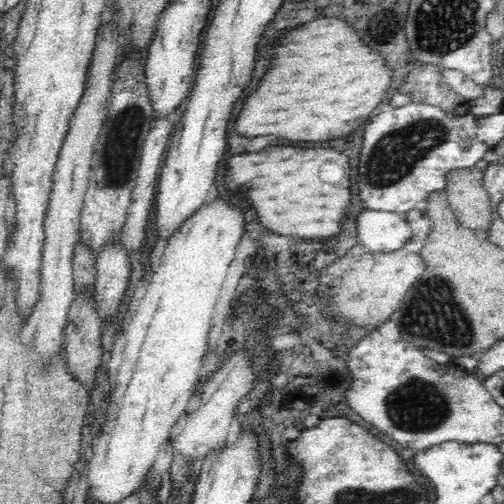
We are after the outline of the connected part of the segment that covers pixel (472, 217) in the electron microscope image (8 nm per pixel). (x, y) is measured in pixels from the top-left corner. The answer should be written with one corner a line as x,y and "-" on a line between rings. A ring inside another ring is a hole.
476,167
468,171
453,171
446,178
446,194
450,208
460,224
486,237
492,226
492,209
490,195
482,184
483,178
483,171

